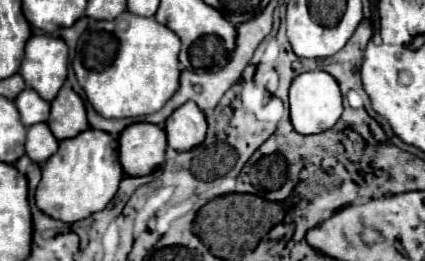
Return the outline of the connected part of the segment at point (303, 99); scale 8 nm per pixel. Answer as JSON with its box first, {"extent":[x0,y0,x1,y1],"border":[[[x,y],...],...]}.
{"extent":[290,70,342,134],"border":[[[322,70],[304,72],[296,76],[296,80],[290,86],[290,118],[300,134],[320,134],[324,130],[330,130],[338,118],[342,116],[342,96],[338,82]]]}

